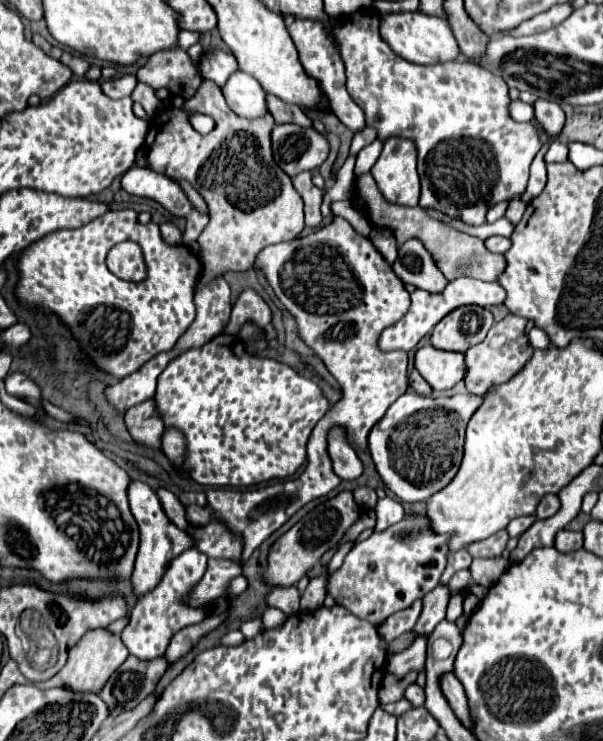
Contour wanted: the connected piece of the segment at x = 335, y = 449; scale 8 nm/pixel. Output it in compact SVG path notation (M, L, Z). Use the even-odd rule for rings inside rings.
M335 427L329 433L329 455L333 461L333 471L341 479L357 479L363 473L363 463L351 449L345 437L345 429Z

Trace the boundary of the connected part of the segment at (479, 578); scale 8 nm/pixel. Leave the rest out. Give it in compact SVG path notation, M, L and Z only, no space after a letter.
M495 557L495 559L473 559L469 571L471 571L471 579L477 585L483 587L491 587L497 577L501 577L501 573L509 567L509 561L503 557Z

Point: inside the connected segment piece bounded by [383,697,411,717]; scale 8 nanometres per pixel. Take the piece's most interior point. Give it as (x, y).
(400, 707)

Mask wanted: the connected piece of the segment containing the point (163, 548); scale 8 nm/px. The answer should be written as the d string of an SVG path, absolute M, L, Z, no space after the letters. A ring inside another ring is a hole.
M131 481L129 489L127 489L127 497L129 497L131 513L137 519L139 531L141 531L141 543L139 543L139 553L137 553L137 561L135 561L135 571L131 575L135 593L137 593L137 597L141 597L147 591L151 591L151 589L157 587L157 583L161 581L161 575L165 573L169 561L173 561L185 549L193 547L193 539L183 529L175 527L167 519L157 493L147 483L143 483L143 481Z

